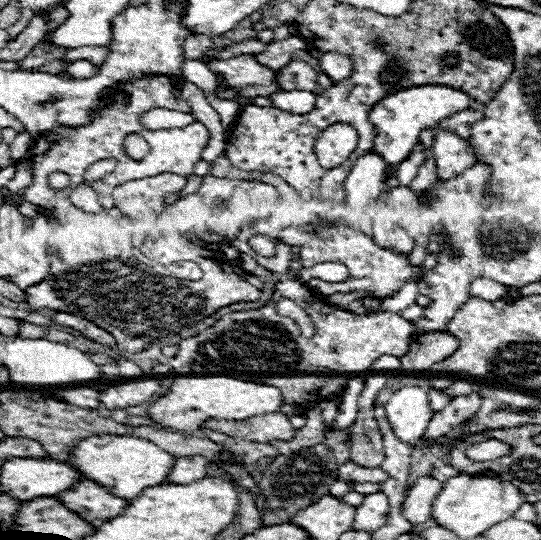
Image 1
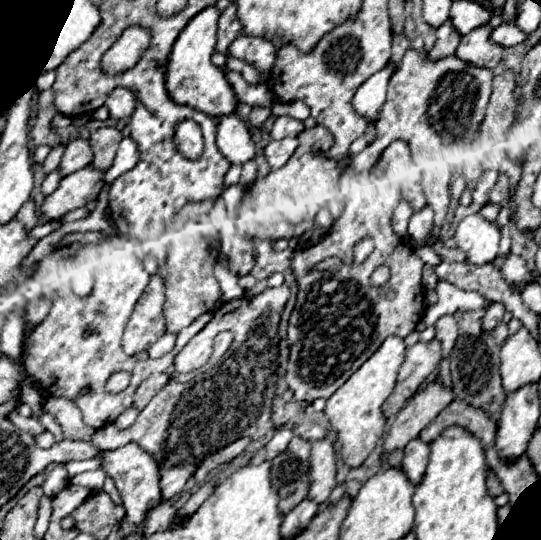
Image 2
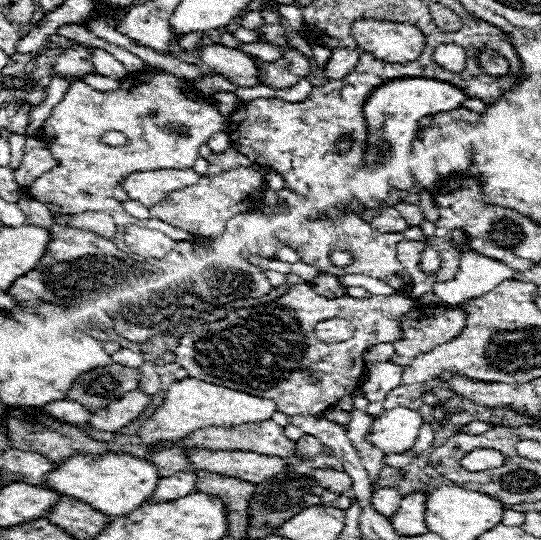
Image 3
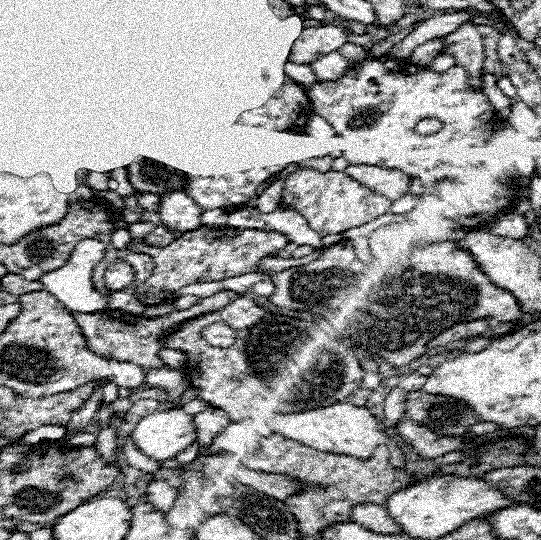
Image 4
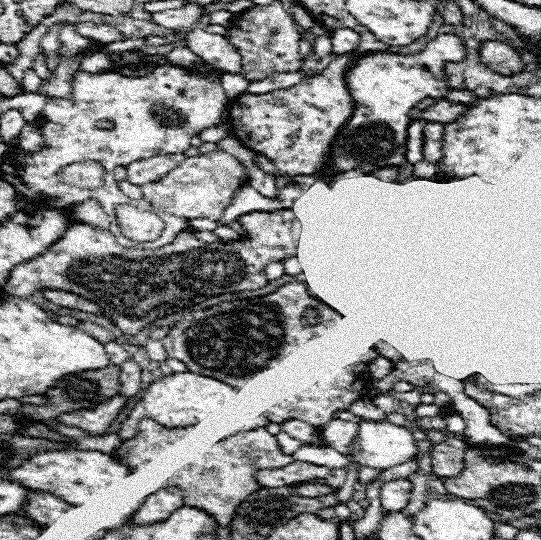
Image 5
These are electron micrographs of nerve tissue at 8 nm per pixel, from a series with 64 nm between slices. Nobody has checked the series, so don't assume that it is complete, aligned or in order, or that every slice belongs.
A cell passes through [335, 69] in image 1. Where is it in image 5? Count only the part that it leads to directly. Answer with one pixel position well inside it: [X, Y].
[344, 41]

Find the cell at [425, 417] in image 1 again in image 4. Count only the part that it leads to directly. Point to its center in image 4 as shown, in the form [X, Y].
[162, 435]

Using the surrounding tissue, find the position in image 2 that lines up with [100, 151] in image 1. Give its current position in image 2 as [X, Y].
[85, 344]

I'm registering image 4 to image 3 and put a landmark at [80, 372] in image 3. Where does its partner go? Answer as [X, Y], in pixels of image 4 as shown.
[460, 396]

